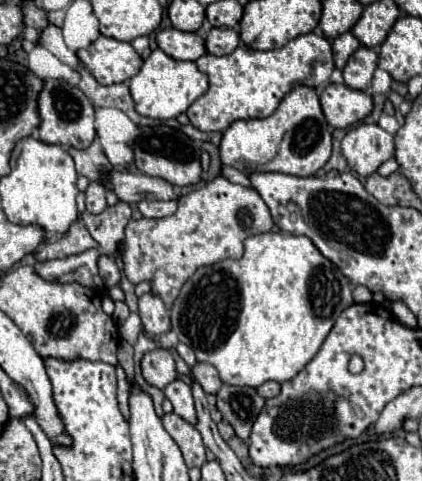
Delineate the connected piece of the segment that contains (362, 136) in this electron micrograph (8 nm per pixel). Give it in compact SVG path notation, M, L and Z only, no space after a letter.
M359 124L341 140L341 152L349 168L359 176L369 176L393 156L393 136L377 124Z

